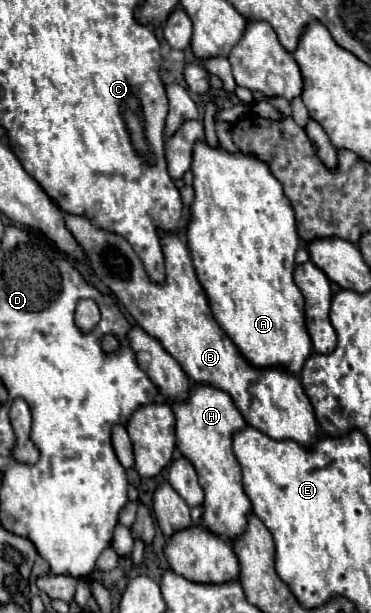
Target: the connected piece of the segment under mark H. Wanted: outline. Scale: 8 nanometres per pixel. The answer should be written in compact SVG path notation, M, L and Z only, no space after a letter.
M195 384L189 390L187 400L173 402L171 410L177 418L177 448L185 458L189 458L189 462L193 462L201 488L205 490L203 526L233 540L241 530L245 530L247 512L251 512L251 502L245 496L241 482L241 466L231 448L233 432L245 428L245 420L235 408L231 396L209 384Z

